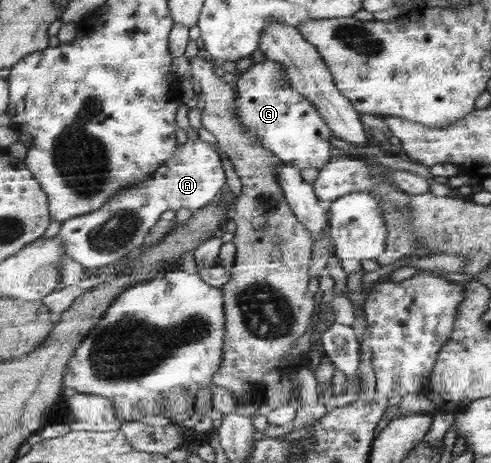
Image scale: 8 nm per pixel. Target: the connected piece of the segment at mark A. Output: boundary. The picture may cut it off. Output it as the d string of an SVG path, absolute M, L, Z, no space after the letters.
M198 138L187 140L184 145L178 145L176 155L166 161L148 181L123 190L100 210L64 222L57 236L63 239L66 255L82 264L86 270L99 269L140 248L149 230L167 210L204 209L216 202L225 188L226 172L222 155L208 142Z

